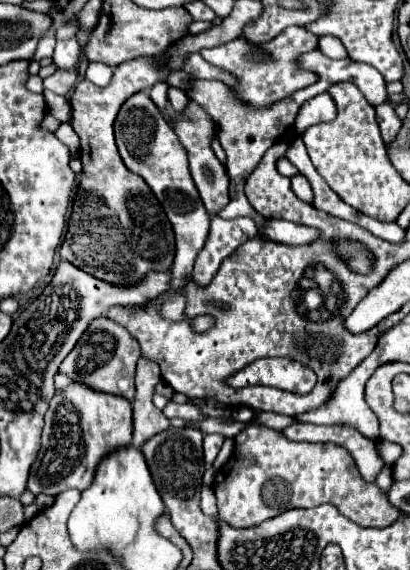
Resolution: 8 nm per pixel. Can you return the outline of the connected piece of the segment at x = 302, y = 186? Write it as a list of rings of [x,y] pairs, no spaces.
[[[293,175],[291,177],[291,187],[295,191],[297,197],[309,204],[313,201],[313,191],[311,191],[311,185],[309,181],[303,175]]]

